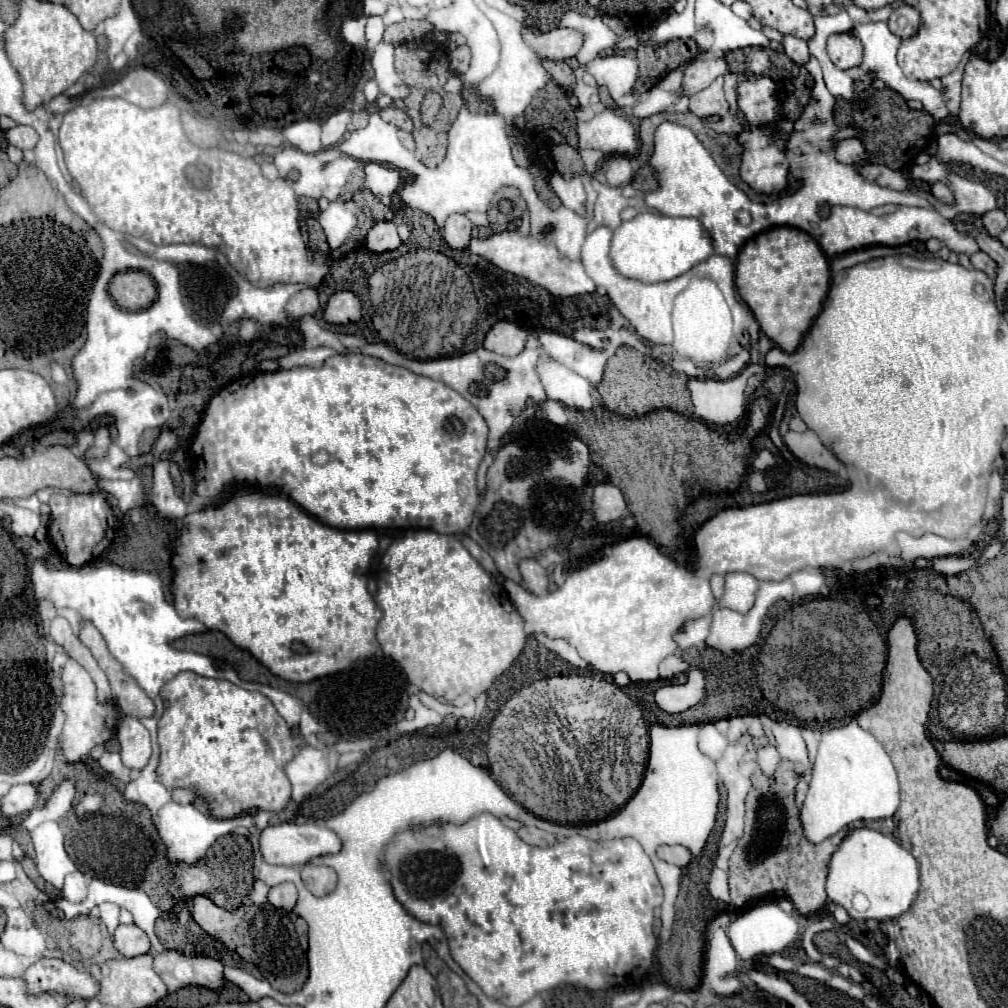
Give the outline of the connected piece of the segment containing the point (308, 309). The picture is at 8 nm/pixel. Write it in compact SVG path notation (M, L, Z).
M308 288L308 290L300 290L296 292L288 304L286 304L286 312L290 314L292 322L296 324L302 316L314 316L320 310L320 300L318 300L318 292Z

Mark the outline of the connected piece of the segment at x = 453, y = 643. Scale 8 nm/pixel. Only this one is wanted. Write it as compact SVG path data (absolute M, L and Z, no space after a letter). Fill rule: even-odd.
M409 528L386 550L374 595L376 604L384 614L376 628L376 640L384 654L402 666L414 686L448 702L456 702L460 696L476 698L478 694L486 692L490 684L512 666L526 644L524 618L504 596L504 590L492 582L492 576L458 540L460 538L452 534Z

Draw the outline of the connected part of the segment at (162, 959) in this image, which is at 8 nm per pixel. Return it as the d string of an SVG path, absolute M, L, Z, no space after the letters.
M166 950L154 956L154 970L168 986L168 992L176 992L184 986L204 986L210 990L220 990L224 980L224 966L214 958L184 956L176 950Z

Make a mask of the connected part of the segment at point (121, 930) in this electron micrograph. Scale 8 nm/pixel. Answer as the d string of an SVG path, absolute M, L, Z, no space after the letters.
M118 924L114 930L114 948L126 958L134 958L148 954L150 940L146 932L136 924Z

